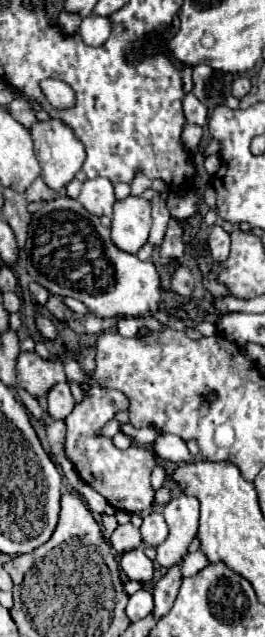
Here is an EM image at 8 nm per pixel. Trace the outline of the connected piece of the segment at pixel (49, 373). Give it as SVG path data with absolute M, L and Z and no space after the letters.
M34 350L20 352L16 362L16 382L24 390L28 390L34 398L44 396L54 384L66 382L66 374L62 368L62 358L58 362L40 358Z

